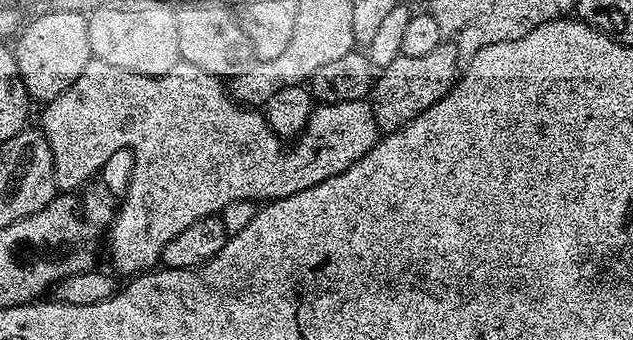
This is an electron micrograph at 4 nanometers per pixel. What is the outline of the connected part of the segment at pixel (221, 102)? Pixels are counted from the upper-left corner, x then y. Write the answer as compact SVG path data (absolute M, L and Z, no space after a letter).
M91 58L88 66L84 66L80 78L76 78L76 82L72 86L68 86L68 90L64 90L64 94L60 94L55 100L49 101L43 108L46 109L42 112L40 130L48 138L48 146L52 146L54 182L59 189L78 190L83 186L89 185L97 177L94 175L121 148L131 148L134 151L134 173L130 176L130 189L126 192L126 201L123 202L122 209L120 207L117 209L114 222L108 229L110 260L114 263L115 268L113 268L113 271L115 273L123 272L126 278L133 278L147 270L153 269L161 261L162 252L168 246L168 242L172 242L172 238L176 238L176 234L180 234L180 230L188 230L188 226L192 226L192 222L200 222L200 218L205 216L221 214L224 206L228 206L228 202L236 202L237 200L269 202L271 200L279 200L280 198L288 198L292 194L308 190L312 186L316 186L320 182L324 182L328 178L348 170L348 166L352 166L360 158L364 158L364 154L368 154L368 150L372 150L380 139L380 129L369 103L366 100L357 100L356 102L318 104L313 114L311 114L302 135L291 143L294 145L291 148L282 148L282 144L284 144L283 137L277 136L272 131L265 115L257 107L247 106L235 100L230 95L227 85L219 77L200 70L200 66L192 66L185 62L179 63L178 67L163 76L145 76L144 74L136 74L128 70L120 70L120 66L108 66L108 62Z

